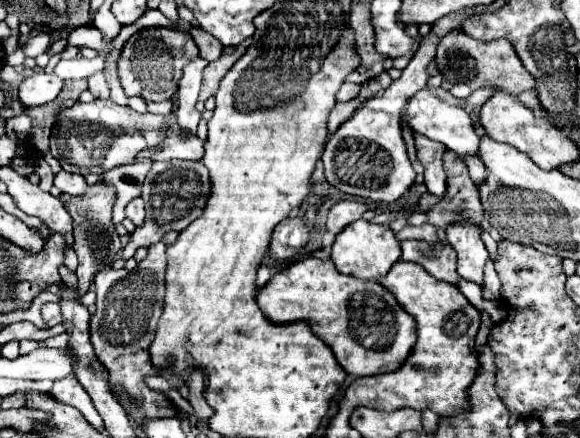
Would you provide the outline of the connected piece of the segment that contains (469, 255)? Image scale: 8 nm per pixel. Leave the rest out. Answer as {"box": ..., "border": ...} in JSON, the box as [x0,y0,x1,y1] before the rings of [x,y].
{"box":[447,227,489,285],"border":[[[447,227],[447,241],[457,251],[457,273],[477,285],[485,283],[483,269],[489,259],[487,249],[475,227]]]}

